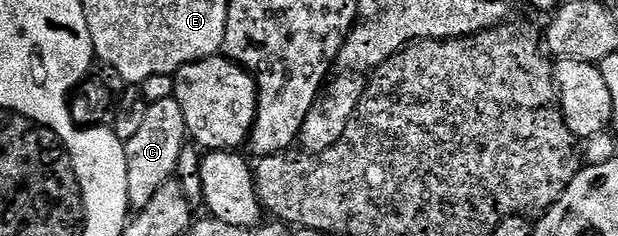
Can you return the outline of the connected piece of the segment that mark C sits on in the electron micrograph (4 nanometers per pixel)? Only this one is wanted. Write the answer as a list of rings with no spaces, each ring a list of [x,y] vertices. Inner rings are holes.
[[[176,98],[148,104],[148,112],[135,137],[124,148],[126,153],[126,193],[133,212],[146,209],[154,193],[175,176],[178,157],[186,146],[188,130]]]

